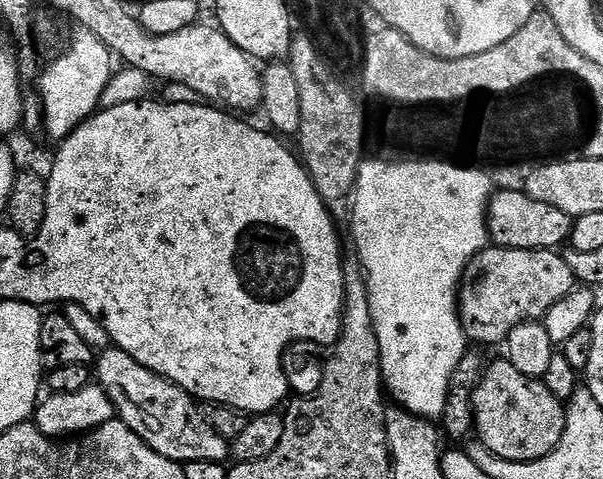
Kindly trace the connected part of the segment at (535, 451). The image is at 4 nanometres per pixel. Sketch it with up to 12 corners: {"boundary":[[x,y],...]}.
{"boundary":[[507,358],[471,397],[476,439],[535,462],[563,438],[566,405]]}

